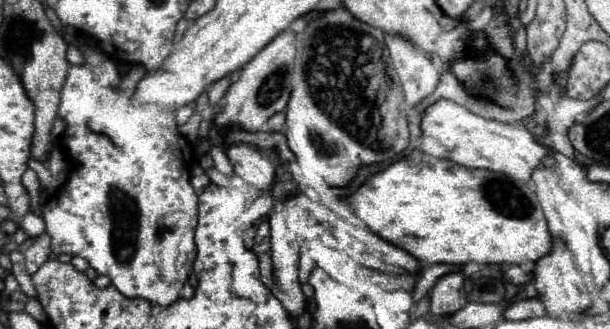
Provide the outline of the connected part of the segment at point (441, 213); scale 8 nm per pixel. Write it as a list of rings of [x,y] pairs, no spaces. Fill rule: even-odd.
[[[418,149],[370,175],[352,195],[346,197],[346,203],[352,207],[354,215],[370,227],[370,231],[408,251],[414,259],[426,265],[464,265],[470,261],[488,265],[534,263],[552,249],[552,235],[548,233],[544,213],[530,183],[514,181],[504,173],[488,169],[468,169],[452,163],[450,159],[430,157]]]

